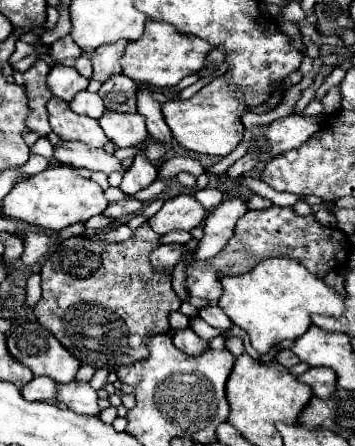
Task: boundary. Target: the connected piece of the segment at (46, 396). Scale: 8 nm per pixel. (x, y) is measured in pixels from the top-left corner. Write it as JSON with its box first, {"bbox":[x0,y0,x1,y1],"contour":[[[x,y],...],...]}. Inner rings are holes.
{"bbox":[23,376,57,402],"contour":[[[35,376],[25,388],[23,396],[31,402],[55,402],[57,396],[57,382],[49,376]]]}

